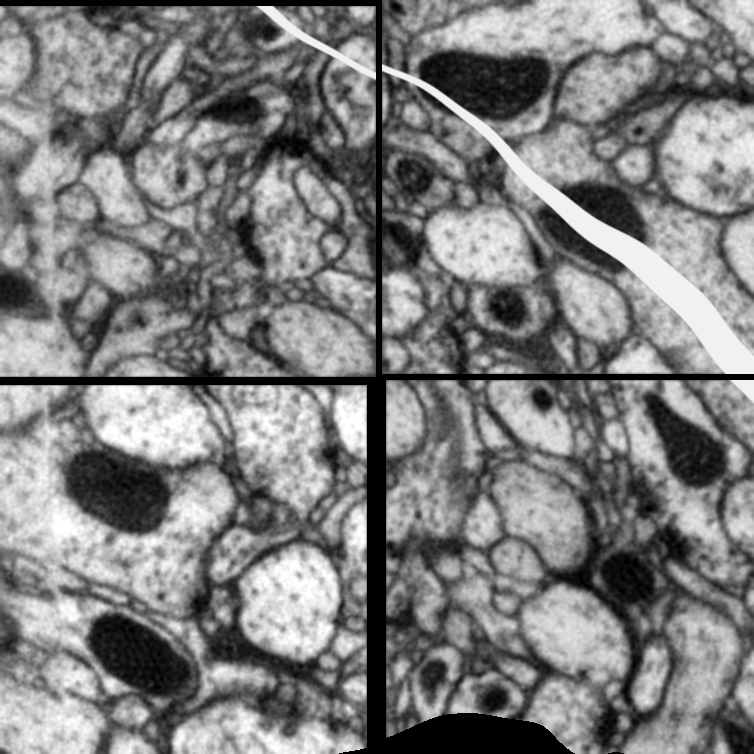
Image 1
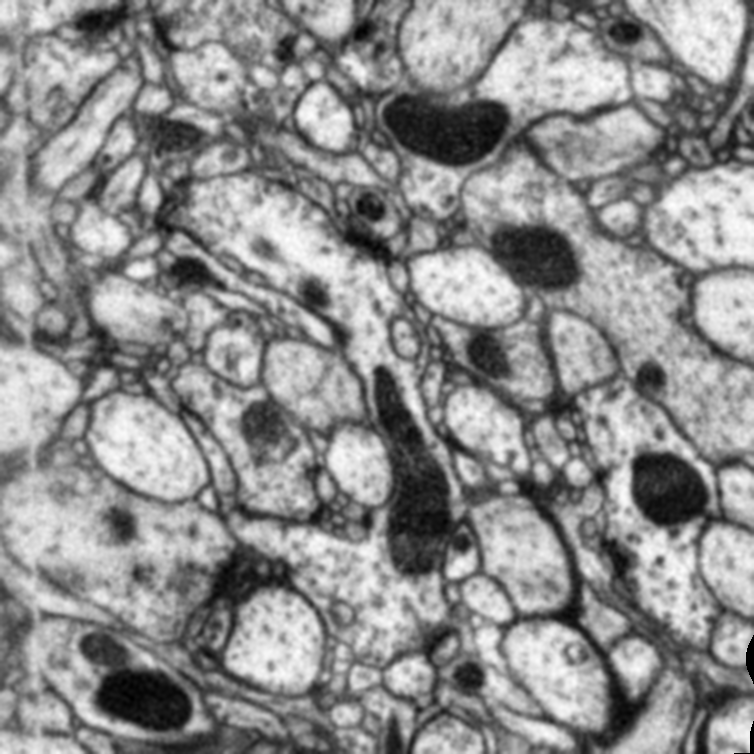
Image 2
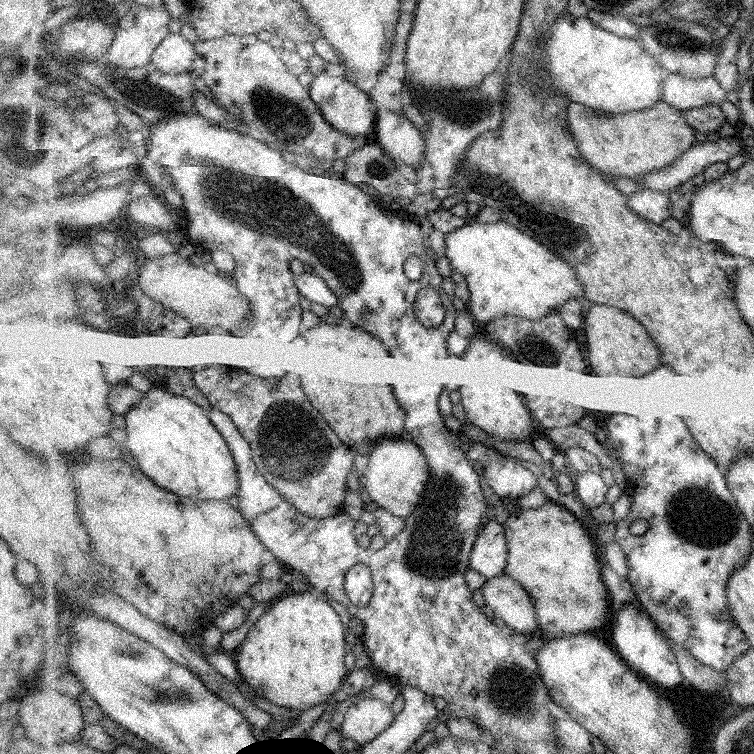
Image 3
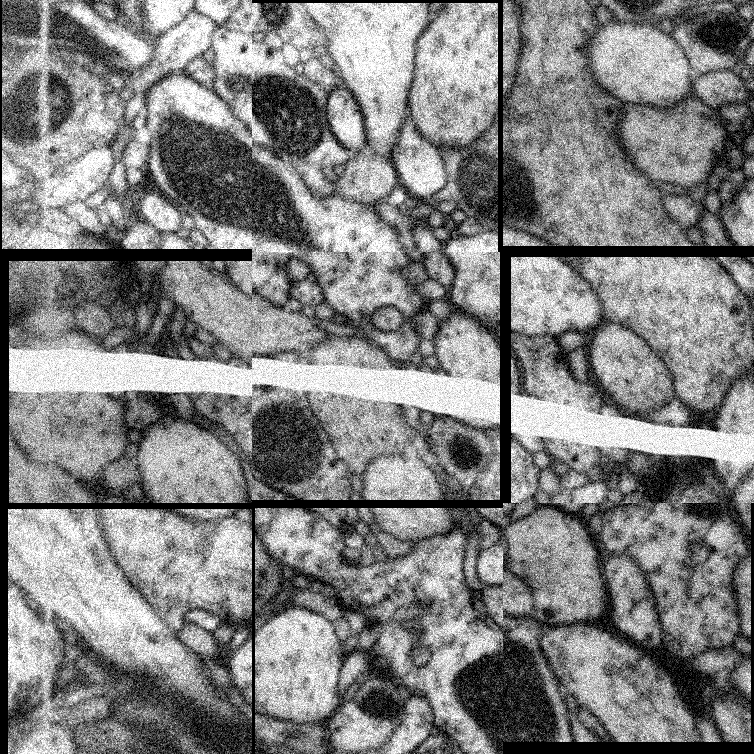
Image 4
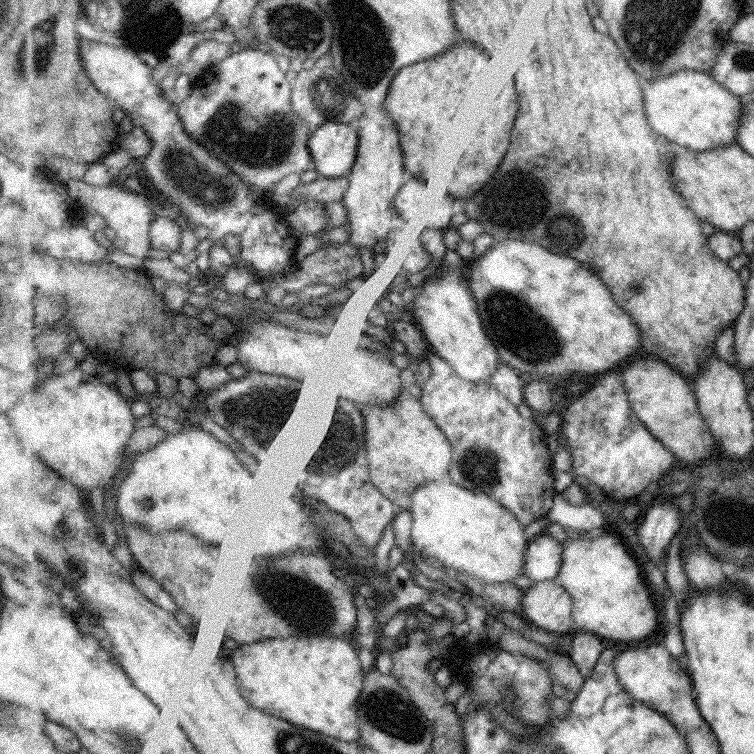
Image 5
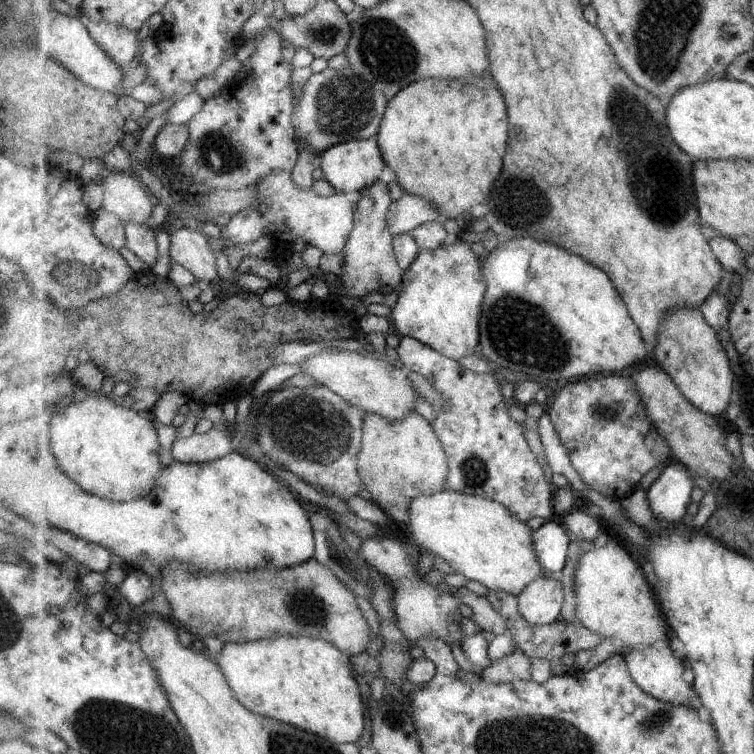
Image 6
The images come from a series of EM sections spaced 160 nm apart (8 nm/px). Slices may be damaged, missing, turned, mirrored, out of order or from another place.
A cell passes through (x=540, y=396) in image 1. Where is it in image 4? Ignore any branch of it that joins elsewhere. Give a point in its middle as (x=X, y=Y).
(x=472, y=354)

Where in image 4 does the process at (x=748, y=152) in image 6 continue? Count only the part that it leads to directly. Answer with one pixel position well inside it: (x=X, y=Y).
(x=645, y=65)

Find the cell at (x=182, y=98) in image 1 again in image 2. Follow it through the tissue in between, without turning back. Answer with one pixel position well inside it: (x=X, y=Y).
(x=157, y=99)

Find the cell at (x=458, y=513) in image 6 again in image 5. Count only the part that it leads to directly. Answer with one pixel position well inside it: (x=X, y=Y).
(x=468, y=531)

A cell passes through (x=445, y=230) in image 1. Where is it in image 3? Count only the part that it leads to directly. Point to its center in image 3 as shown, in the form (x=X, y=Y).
(x=509, y=273)

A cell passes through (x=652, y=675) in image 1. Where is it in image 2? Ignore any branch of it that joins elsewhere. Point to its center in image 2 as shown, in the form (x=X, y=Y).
(x=636, y=663)

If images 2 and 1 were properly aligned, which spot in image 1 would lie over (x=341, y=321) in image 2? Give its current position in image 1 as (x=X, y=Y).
(x=368, y=297)

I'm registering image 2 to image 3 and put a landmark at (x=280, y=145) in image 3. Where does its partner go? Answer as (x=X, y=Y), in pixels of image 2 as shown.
(x=272, y=172)

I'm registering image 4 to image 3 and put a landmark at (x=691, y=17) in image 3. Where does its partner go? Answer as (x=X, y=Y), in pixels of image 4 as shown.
(x=702, y=3)

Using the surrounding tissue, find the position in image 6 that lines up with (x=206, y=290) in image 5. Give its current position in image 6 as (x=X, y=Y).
(x=220, y=297)

